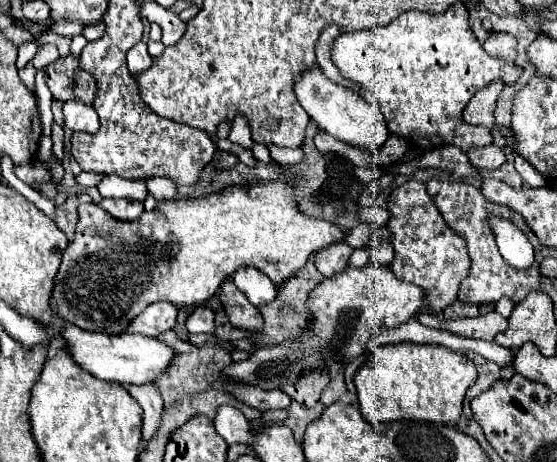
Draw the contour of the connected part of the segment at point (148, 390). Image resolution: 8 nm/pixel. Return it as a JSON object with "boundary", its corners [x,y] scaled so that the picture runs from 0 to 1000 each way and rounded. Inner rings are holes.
{"boundary":[[[257,831],[257,835],[232,835],[235,857],[253,870],[257,883],[257,965],[264,965],[278,944],[293,909],[293,861],[278,831]]]}

